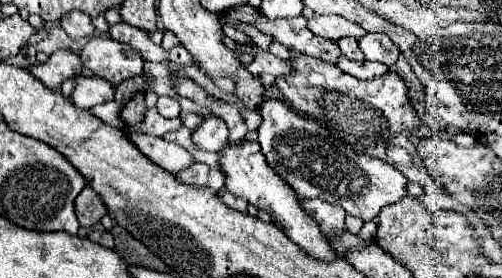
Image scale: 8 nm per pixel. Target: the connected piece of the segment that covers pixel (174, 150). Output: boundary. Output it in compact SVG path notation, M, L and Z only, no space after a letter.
M124 129L124 133L136 145L136 149L140 153L144 153L144 157L148 157L152 163L156 163L158 167L162 167L170 173L178 173L180 169L186 169L194 161L186 149L182 149L176 143L170 143L162 137L130 133L126 129Z

